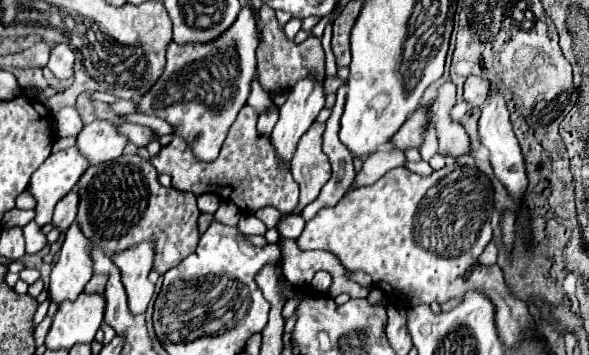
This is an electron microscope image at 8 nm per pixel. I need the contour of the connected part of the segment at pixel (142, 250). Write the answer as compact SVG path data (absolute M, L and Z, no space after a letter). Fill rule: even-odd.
M141 243L129 251L121 251L111 257L123 277L123 285L129 297L129 311L141 315L147 309L147 303L153 295L153 283L147 281L153 261L153 243Z

